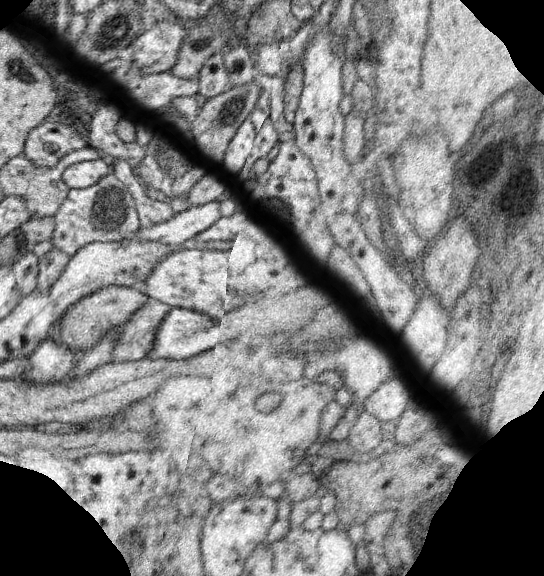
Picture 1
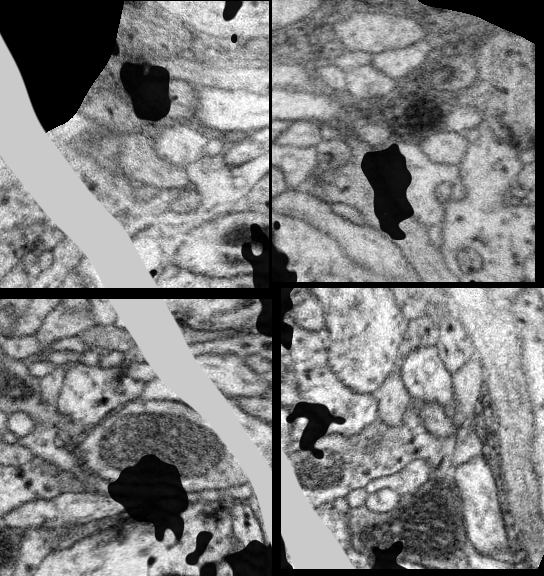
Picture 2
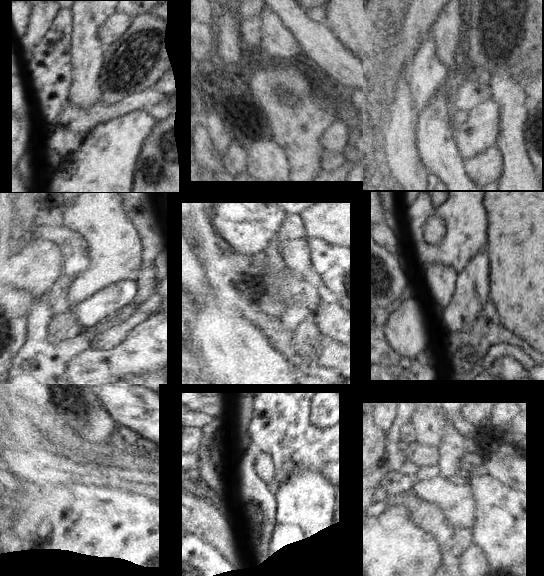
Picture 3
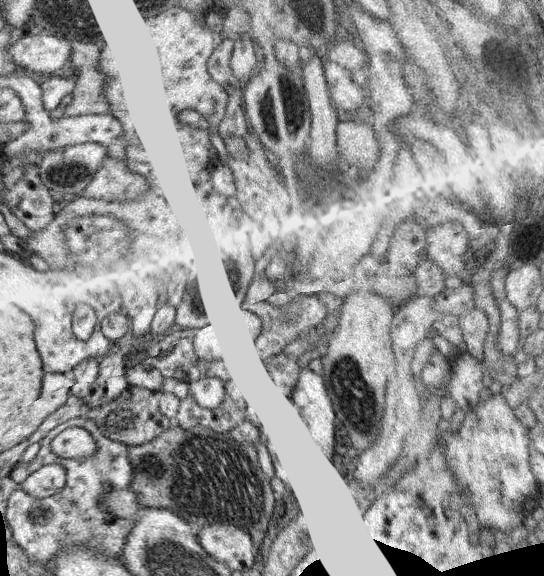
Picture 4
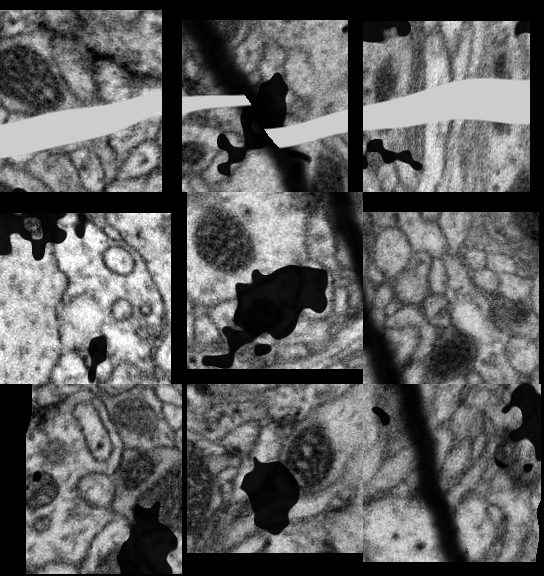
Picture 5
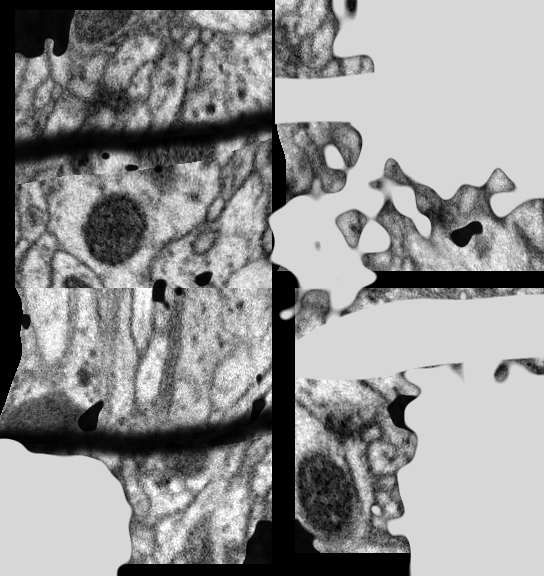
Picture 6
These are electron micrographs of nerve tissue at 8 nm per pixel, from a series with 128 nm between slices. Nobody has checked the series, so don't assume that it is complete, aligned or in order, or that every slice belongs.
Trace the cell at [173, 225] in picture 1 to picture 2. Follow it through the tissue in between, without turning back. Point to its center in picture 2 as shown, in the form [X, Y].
[222, 371]

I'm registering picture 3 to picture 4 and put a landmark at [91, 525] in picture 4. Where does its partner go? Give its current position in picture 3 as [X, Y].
[295, 474]

